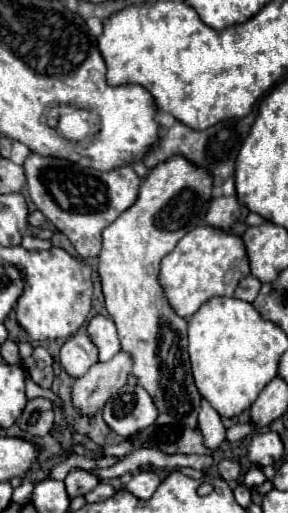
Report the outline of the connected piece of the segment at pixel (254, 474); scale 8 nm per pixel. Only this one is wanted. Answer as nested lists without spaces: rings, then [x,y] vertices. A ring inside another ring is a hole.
[[[249,469],[247,473],[245,473],[245,477],[243,477],[243,485],[247,485],[249,489],[251,487],[257,487],[257,485],[261,485],[261,483],[265,483],[265,475],[263,475],[263,471],[261,469]]]

